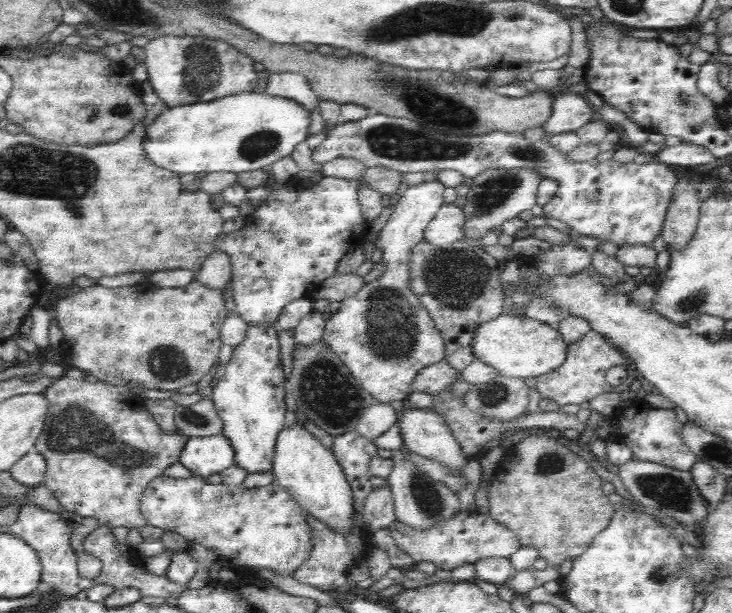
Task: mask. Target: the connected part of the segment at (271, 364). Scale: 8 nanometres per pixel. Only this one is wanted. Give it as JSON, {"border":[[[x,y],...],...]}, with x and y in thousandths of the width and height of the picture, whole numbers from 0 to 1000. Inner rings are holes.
{"border":[[[372,529],[340,532],[336,551],[322,563],[306,610],[287,646],[305,688],[305,708],[320,732],[320,757],[339,772],[369,768],[380,708],[388,695],[392,618],[385,604],[378,537]]]}

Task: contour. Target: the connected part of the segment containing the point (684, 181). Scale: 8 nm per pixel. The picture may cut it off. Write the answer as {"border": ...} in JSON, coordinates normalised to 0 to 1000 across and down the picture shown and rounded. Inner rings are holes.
{"border":[[[930,274],[948,289],[933,290],[926,287],[923,307],[918,313],[918,326],[910,346],[907,369],[904,372],[904,388],[910,393],[915,409],[930,411],[940,395],[945,392],[951,378],[958,326],[954,325],[951,297],[954,285],[948,284],[943,274]]]}

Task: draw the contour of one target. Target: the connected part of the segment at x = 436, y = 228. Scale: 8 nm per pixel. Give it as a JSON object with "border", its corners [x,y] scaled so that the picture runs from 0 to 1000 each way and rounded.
{"border":[[[605,333],[585,364],[578,390],[597,403],[634,392],[634,364],[635,352],[626,333]]]}

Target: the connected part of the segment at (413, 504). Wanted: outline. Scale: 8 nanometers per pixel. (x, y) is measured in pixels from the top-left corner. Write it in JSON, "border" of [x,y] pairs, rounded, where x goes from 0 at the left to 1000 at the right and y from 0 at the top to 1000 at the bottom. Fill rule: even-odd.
{"border":[[[534,736],[534,741],[537,765],[529,783],[537,809],[541,850],[559,858],[566,866],[579,866],[579,861],[590,861],[628,837],[626,804],[615,799],[607,788],[589,781],[579,768],[566,760],[551,736]]]}

